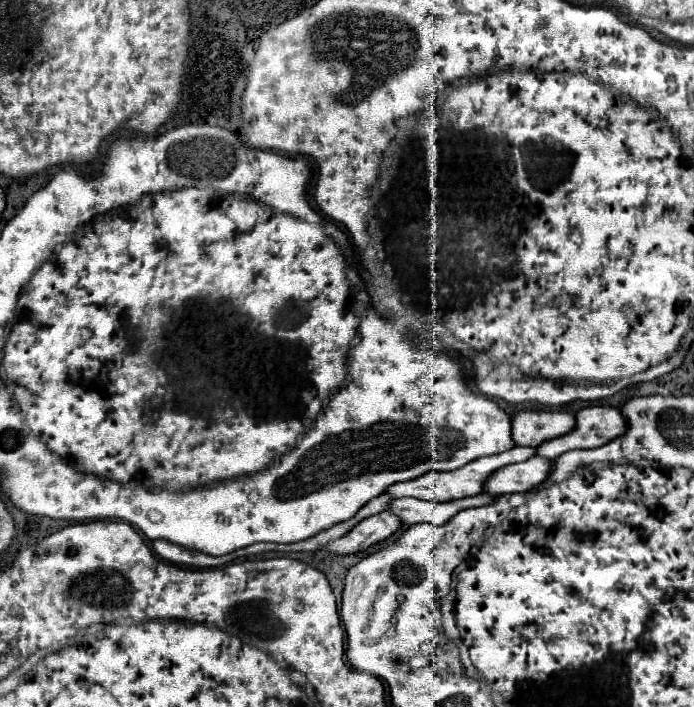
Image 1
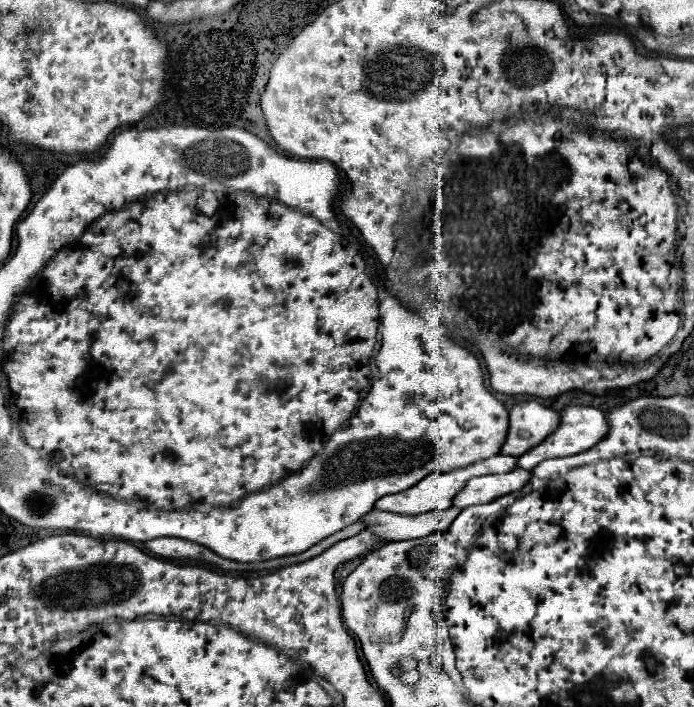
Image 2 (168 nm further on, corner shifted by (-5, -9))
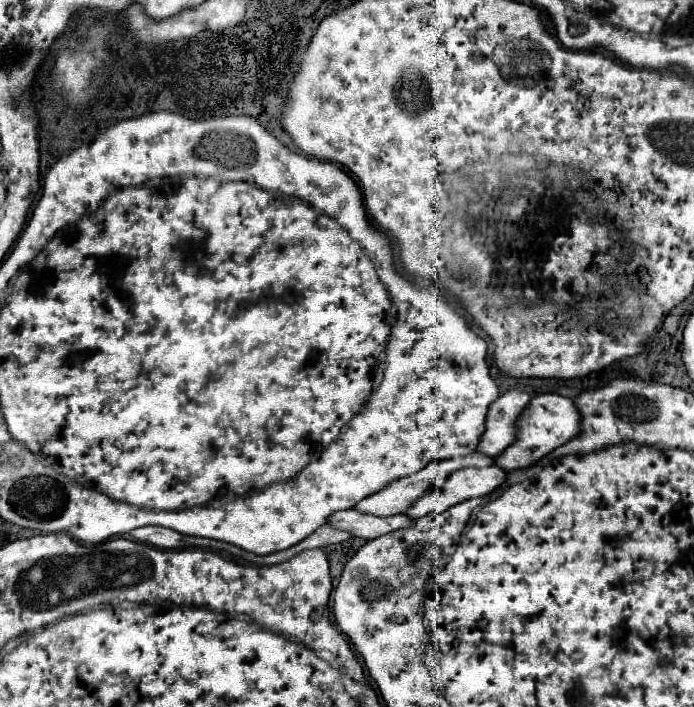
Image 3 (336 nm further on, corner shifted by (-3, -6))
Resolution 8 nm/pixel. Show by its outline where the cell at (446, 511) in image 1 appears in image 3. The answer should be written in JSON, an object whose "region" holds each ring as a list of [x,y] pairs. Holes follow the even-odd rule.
{"region":[[[346,509],[346,511],[336,511],[334,515],[328,517],[328,525],[348,531],[352,537],[362,537],[366,541],[382,537],[386,533],[392,533],[402,527],[410,527],[412,519],[404,513],[400,515],[390,515],[390,517],[374,517],[360,513],[356,509]]]}

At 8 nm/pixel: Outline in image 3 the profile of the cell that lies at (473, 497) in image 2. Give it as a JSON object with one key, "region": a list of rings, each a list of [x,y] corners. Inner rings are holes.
{"region":[[[484,467],[484,469],[458,469],[442,483],[432,487],[428,493],[424,493],[416,503],[412,503],[404,515],[408,517],[424,517],[426,513],[442,513],[448,507],[472,499],[472,497],[482,497],[500,487],[506,479],[506,471],[500,467]]]}

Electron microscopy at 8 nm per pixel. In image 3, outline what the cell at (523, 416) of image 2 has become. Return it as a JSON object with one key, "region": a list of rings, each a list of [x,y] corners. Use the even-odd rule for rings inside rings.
{"region":[[[510,389],[504,395],[500,395],[488,407],[486,429],[476,445],[476,451],[490,457],[500,455],[500,451],[508,447],[508,443],[514,441],[514,435],[516,435],[514,423],[528,401],[530,401],[528,393],[518,391],[518,389]]]}

